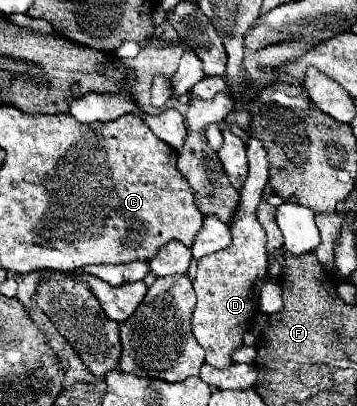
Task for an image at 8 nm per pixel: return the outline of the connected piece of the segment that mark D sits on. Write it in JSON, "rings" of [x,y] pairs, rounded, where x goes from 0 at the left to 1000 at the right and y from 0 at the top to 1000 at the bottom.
{"rings":[[[697,335],[692,389],[697,433],[669,473],[669,507],[641,552],[653,596],[619,621],[569,631],[557,640],[552,680],[541,690],[541,709],[552,719],[552,749],[541,768],[541,823],[580,867],[574,892],[608,911],[630,911],[653,897],[647,872],[681,852],[686,818],[697,818],[714,798],[714,778],[725,768],[725,714],[731,700],[754,685],[754,631],[742,616],[748,581],[720,542],[720,502],[754,443],[754,399],[737,355],[709,335]]]}

